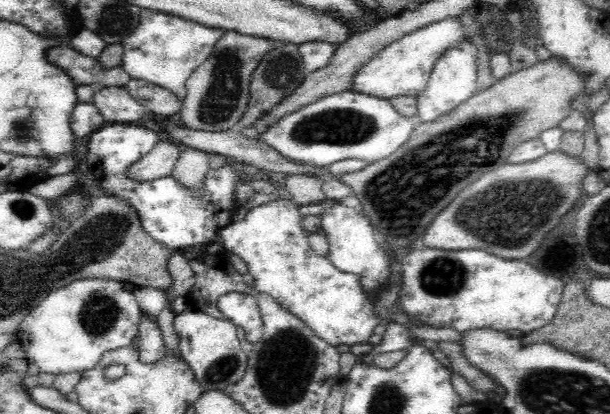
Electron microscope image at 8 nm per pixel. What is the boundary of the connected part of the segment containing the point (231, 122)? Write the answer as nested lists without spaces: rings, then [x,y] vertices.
[[[226,31],[205,61],[193,70],[186,81],[187,93],[180,109],[179,126],[205,132],[232,130],[241,120],[249,99],[249,88],[254,69],[261,58],[277,43],[266,37],[243,36]]]

